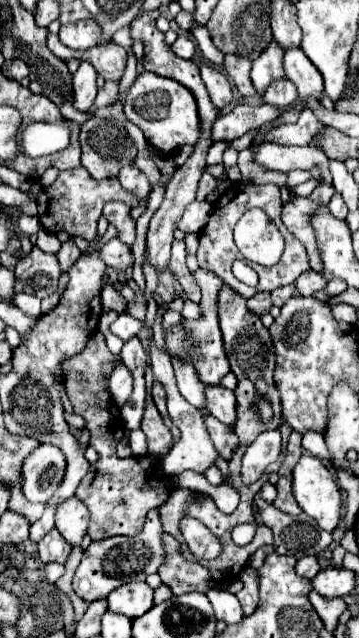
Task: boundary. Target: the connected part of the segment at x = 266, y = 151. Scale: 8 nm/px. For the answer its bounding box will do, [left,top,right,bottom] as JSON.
[254,143,332,185]

